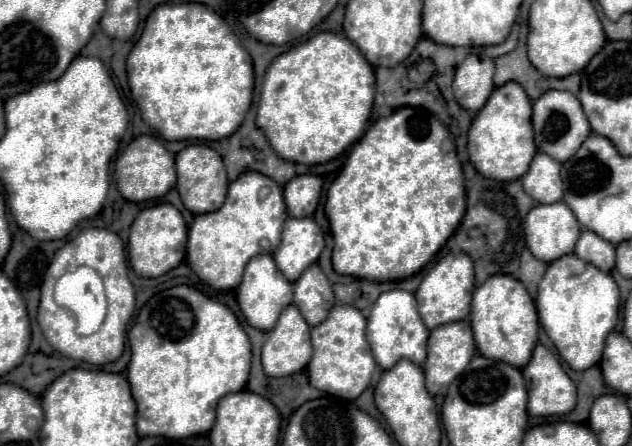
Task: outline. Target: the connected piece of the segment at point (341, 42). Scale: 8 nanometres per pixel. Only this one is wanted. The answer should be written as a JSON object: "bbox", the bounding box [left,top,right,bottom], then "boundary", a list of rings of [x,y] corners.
{"bbox":[256,31,374,165],"boundary":[[[322,31],[292,47],[290,51],[278,55],[270,63],[262,83],[256,127],[266,135],[272,149],[282,159],[304,165],[326,163],[362,137],[374,103],[374,89],[374,67],[368,65],[360,49],[352,41],[348,41],[348,37],[338,37],[330,31]]]}

